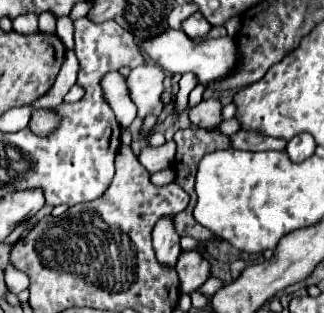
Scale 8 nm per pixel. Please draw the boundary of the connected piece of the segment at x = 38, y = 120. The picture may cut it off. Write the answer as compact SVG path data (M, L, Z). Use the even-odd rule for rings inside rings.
M36 110L32 114L30 130L34 130L36 134L50 134L56 126L58 126L58 122L56 122L56 114L52 114L52 110Z

